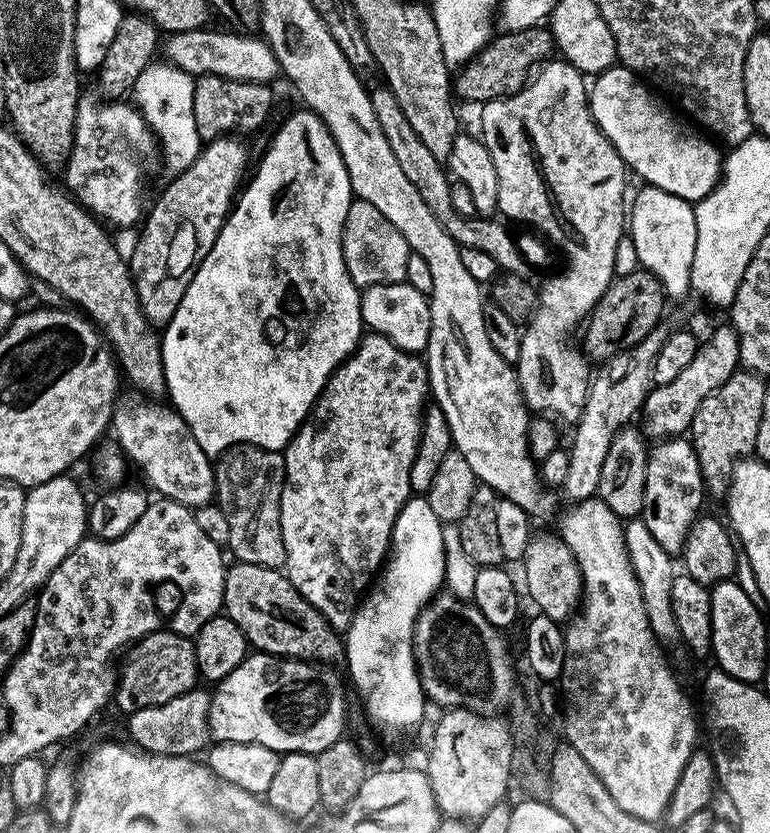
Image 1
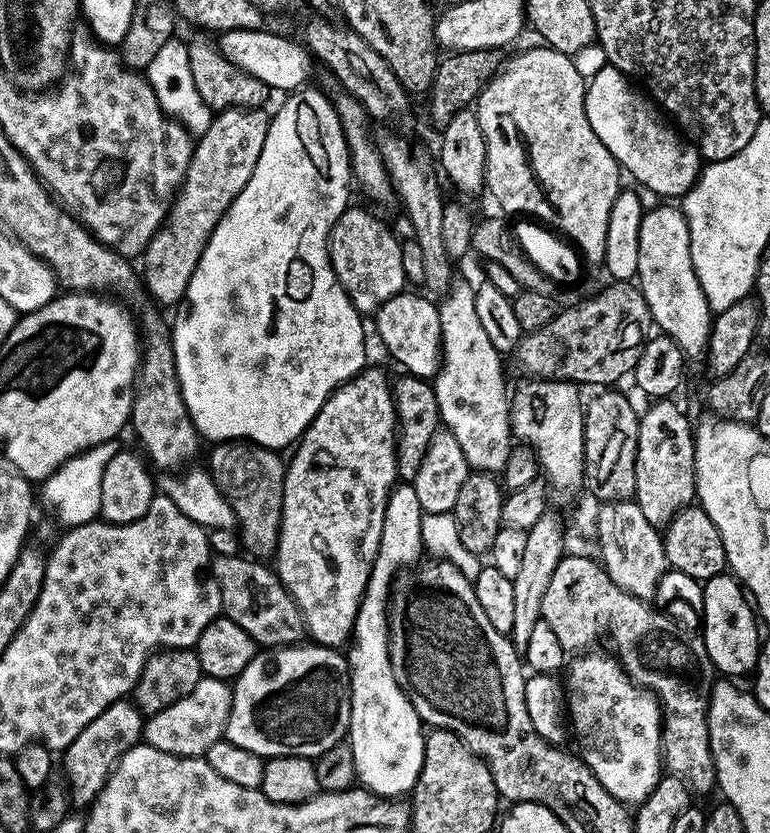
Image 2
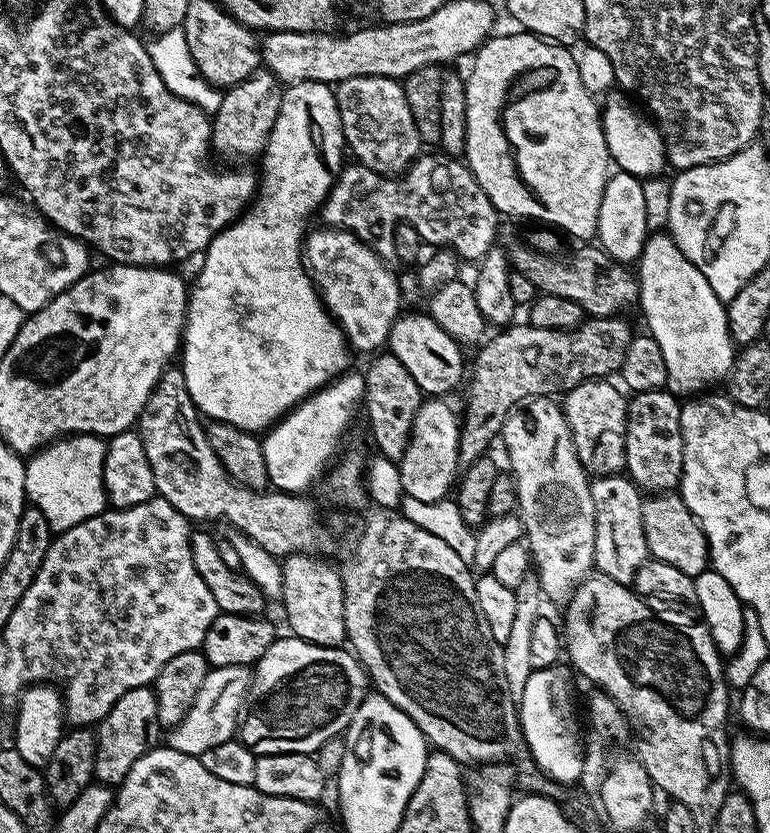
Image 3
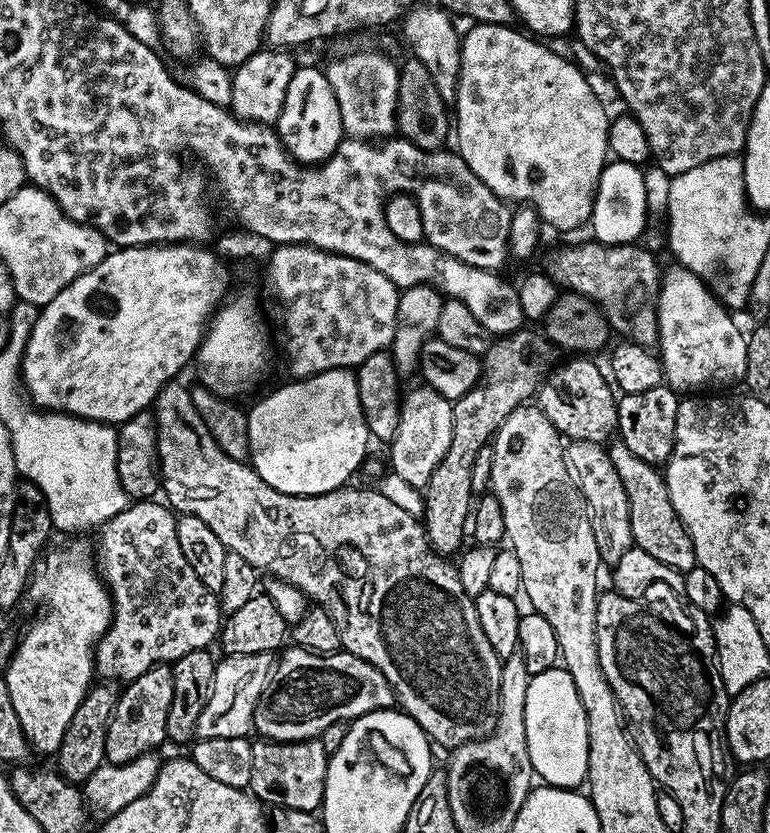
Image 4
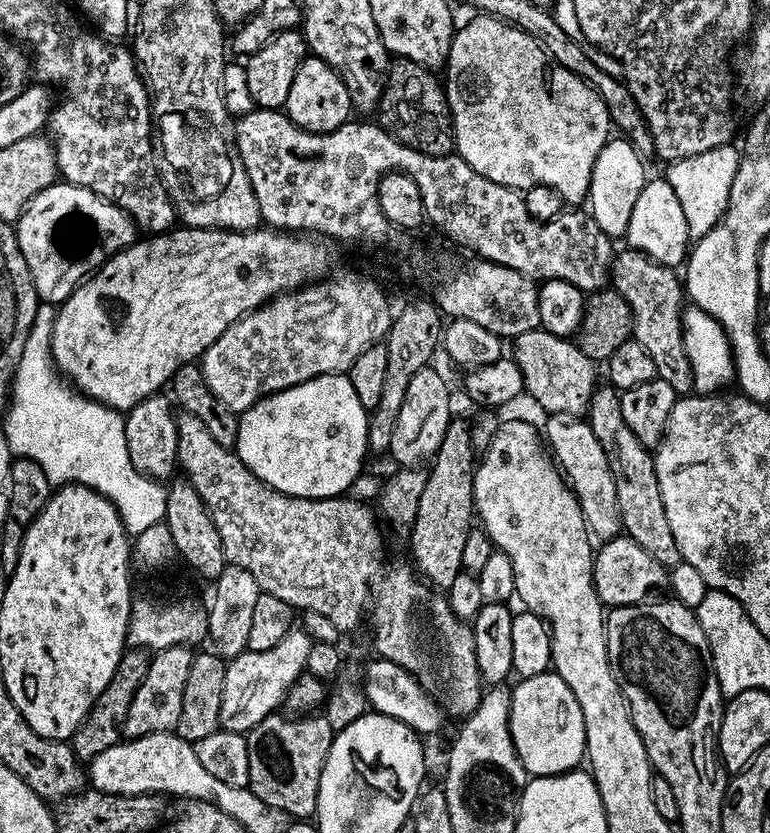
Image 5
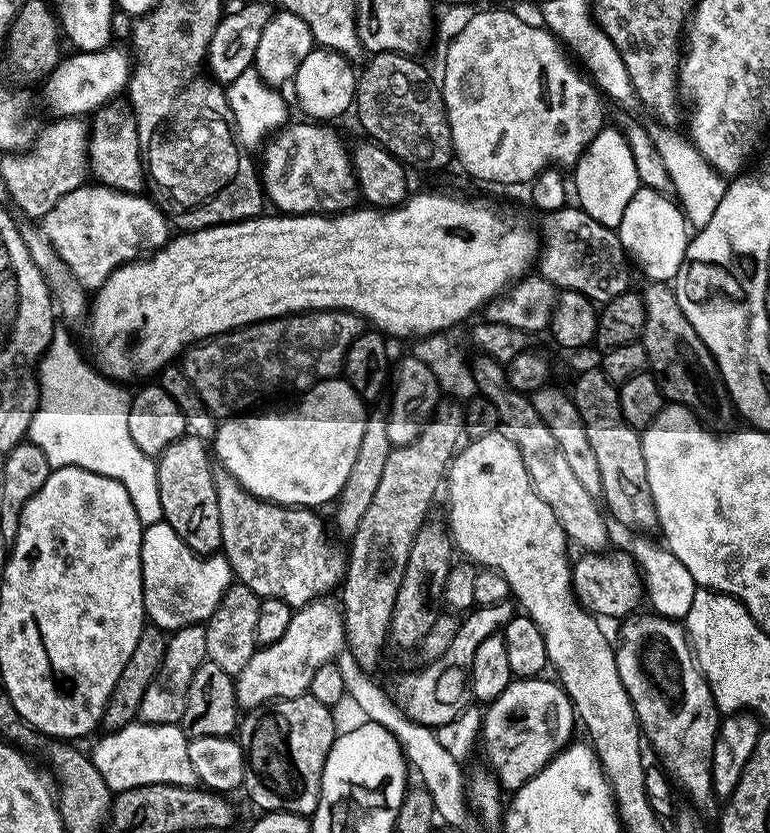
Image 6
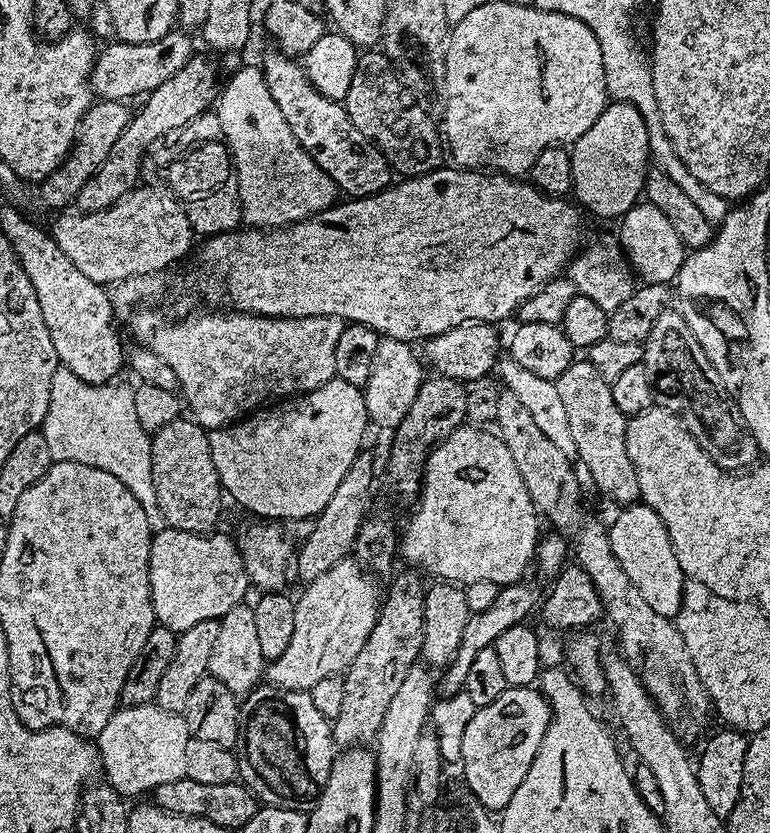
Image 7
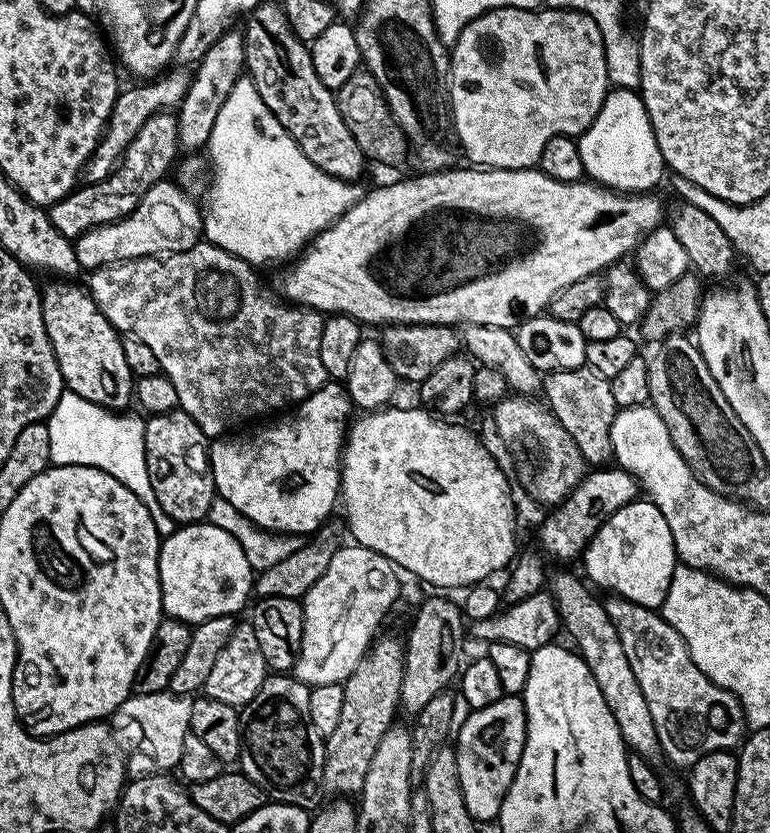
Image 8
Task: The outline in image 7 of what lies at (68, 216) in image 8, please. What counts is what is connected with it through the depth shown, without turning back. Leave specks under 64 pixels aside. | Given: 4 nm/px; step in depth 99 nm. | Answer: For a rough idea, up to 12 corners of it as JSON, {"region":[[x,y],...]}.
{"region":[[200,54],[143,97],[140,113],[78,190],[104,212],[137,187],[140,155],[217,99]]}

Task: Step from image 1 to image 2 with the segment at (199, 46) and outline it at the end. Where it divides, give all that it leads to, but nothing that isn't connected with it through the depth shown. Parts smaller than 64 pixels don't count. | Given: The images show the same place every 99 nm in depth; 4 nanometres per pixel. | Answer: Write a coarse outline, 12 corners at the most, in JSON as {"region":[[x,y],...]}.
{"region":[[230,30],[220,53],[269,90],[307,85],[314,57],[276,32]]}

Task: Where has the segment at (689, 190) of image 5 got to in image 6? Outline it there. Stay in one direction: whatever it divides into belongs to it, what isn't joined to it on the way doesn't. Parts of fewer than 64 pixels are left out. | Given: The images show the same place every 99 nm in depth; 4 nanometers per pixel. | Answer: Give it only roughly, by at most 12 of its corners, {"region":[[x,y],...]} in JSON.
{"region":[[673,127],[647,130],[672,192],[696,230],[726,187],[720,173]]}

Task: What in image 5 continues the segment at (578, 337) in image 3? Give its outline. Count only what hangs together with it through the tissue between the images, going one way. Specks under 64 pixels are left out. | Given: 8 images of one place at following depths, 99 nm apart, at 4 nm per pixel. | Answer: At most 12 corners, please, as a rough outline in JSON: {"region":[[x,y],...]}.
{"region":[[467,419],[448,423],[410,529],[431,587],[462,570],[474,527]]}

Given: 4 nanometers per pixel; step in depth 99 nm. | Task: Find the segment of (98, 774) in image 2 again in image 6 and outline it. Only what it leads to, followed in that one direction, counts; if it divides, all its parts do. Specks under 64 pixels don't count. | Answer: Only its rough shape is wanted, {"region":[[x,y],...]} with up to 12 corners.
{"region":[[204,624],[168,636],[138,720],[179,724],[194,670],[208,659]]}

